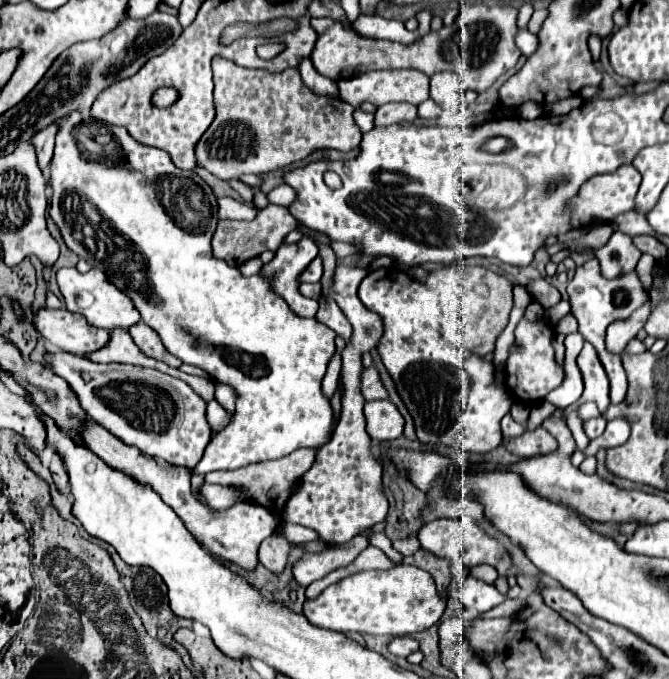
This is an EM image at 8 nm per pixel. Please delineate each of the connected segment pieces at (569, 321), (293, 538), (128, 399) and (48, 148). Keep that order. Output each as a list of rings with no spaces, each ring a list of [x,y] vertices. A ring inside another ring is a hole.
[[[567,314],[567,316],[563,316],[563,318],[555,324],[555,330],[557,330],[557,332],[563,332],[563,334],[577,332],[577,322],[575,322],[575,318],[573,318],[571,314]]]
[[[279,524],[277,528],[281,530],[281,534],[285,534],[285,538],[289,542],[311,542],[311,540],[319,540],[317,532],[313,532],[311,528],[303,528],[303,526],[295,526],[295,524]]]
[[[45,352],[45,362],[57,376],[61,376],[65,382],[69,382],[69,386],[73,386],[73,392],[77,394],[77,400],[81,402],[81,408],[89,414],[89,418],[105,426],[125,444],[133,444],[147,456],[163,458],[173,466],[183,466],[189,470],[193,470],[195,464],[201,460],[203,450],[211,438],[211,430],[205,420],[205,400],[185,382],[181,392],[173,384],[173,376],[163,374],[159,370],[133,364],[97,364],[77,354],[65,352]]]
[[[51,124],[47,126],[45,130],[37,132],[33,136],[33,148],[35,148],[35,154],[37,154],[37,164],[41,166],[41,172],[47,176],[49,174],[49,160],[53,156],[53,144],[55,144],[55,132],[57,132],[57,126]]]

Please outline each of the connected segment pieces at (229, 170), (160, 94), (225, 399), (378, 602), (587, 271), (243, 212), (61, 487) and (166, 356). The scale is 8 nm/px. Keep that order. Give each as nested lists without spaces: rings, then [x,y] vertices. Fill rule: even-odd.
[[[213,58],[214,106],[216,110],[213,124],[197,142],[197,164],[209,170],[221,180],[233,180],[241,174],[263,174],[277,168],[283,168],[291,162],[307,158],[317,148],[335,148],[335,150],[353,150],[359,146],[359,128],[353,122],[353,106],[347,102],[321,96],[309,90],[295,68],[283,70],[279,74],[267,70],[249,70],[241,68],[227,58]]]
[[[159,88],[153,94],[153,106],[171,106],[173,102],[177,102],[177,90],[173,88]]]
[[[215,384],[215,400],[225,406],[227,410],[235,410],[235,396],[233,396],[233,388],[231,386],[225,386],[225,384]]]
[[[397,564],[389,570],[357,572],[327,586],[317,598],[305,600],[303,614],[311,624],[335,632],[411,636],[433,626],[443,610],[429,572],[417,566]]]
[[[591,256],[583,266],[577,268],[573,280],[567,286],[567,294],[569,294],[569,304],[571,304],[571,314],[577,318],[579,322],[579,332],[583,334],[583,338],[595,346],[599,360],[609,376],[611,382],[611,402],[619,404],[625,399],[628,381],[625,370],[621,366],[619,355],[610,353],[606,348],[605,336],[607,326],[619,318],[629,318],[637,308],[641,308],[647,300],[649,300],[649,292],[645,290],[643,282],[639,280],[639,274],[635,270],[631,270],[629,274],[621,274],[617,278],[605,278],[601,274],[601,266],[597,262],[595,256]]]
[[[219,198],[217,204],[217,216],[223,220],[253,220],[257,214],[253,204],[237,202],[233,198]]]
[[[49,452],[47,456],[41,456],[41,458],[45,458],[45,460],[43,460],[45,464],[49,464],[49,470],[51,470],[51,474],[53,474],[55,486],[57,486],[57,490],[63,494],[63,492],[65,492],[65,482],[67,482],[67,472],[65,472],[65,466],[63,466],[61,456],[57,456],[55,452]]]
[[[139,322],[137,326],[131,326],[131,328],[129,328],[129,334],[131,334],[133,342],[139,346],[139,350],[141,350],[143,354],[147,354],[147,356],[151,356],[151,358],[155,358],[155,360],[161,360],[161,362],[165,362],[165,364],[169,364],[169,366],[173,366],[173,368],[179,368],[179,366],[183,364],[177,356],[173,356],[173,354],[163,346],[163,342],[161,342],[161,338],[157,336],[157,332],[155,332],[153,328],[149,328],[147,324]]]

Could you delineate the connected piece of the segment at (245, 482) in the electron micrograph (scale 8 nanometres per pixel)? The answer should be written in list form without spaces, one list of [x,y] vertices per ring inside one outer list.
[[[295,450],[293,454],[281,458],[281,460],[273,460],[273,462],[259,462],[259,464],[249,464],[245,468],[233,470],[233,472],[211,472],[205,476],[205,482],[213,482],[213,484],[231,484],[231,486],[245,486],[247,494],[251,498],[251,502],[257,502],[269,510],[275,510],[275,514],[279,514],[279,510],[283,508],[285,500],[293,494],[293,490],[297,488],[297,484],[301,482],[301,476],[311,468],[311,464],[315,462],[315,454],[319,450]]]

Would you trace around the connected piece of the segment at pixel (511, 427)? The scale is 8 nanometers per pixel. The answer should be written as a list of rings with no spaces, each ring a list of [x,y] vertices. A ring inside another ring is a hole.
[[[507,414],[507,416],[501,420],[501,430],[503,430],[503,436],[517,436],[517,434],[523,434],[525,426],[515,424],[515,420],[511,418],[511,414]]]

